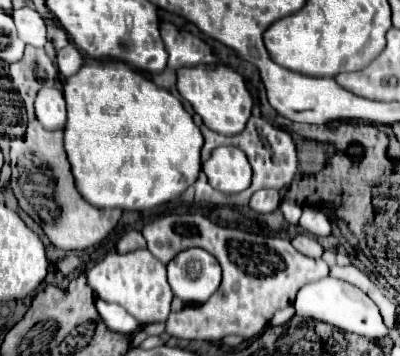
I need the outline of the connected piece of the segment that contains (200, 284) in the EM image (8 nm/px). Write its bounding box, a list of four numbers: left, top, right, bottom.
[168,248,220,302]

